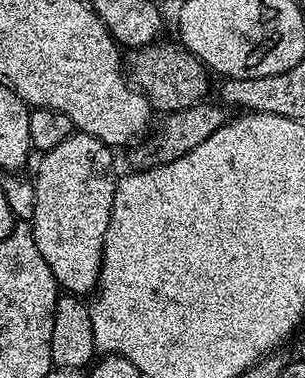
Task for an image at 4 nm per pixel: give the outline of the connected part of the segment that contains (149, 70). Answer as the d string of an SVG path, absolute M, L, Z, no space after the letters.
M154 43L144 45L142 49L132 50L124 58L123 68L137 92L142 93L154 110L162 114L177 113L192 105L202 104L209 93L210 70L206 69L203 62L195 54L180 44L161 45Z

